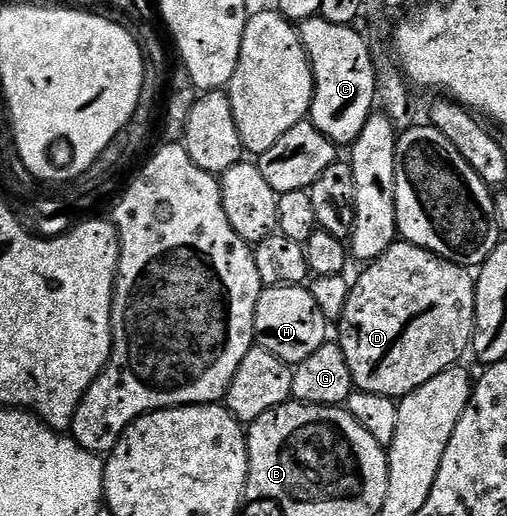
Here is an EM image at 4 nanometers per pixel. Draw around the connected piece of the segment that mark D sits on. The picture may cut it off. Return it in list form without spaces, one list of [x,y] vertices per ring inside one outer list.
[[[396,241],[381,257],[362,268],[359,280],[351,283],[343,318],[338,320],[337,342],[349,361],[355,390],[381,393],[396,401],[413,393],[425,382],[456,366],[475,335],[475,281],[468,268],[445,261],[412,243]]]

